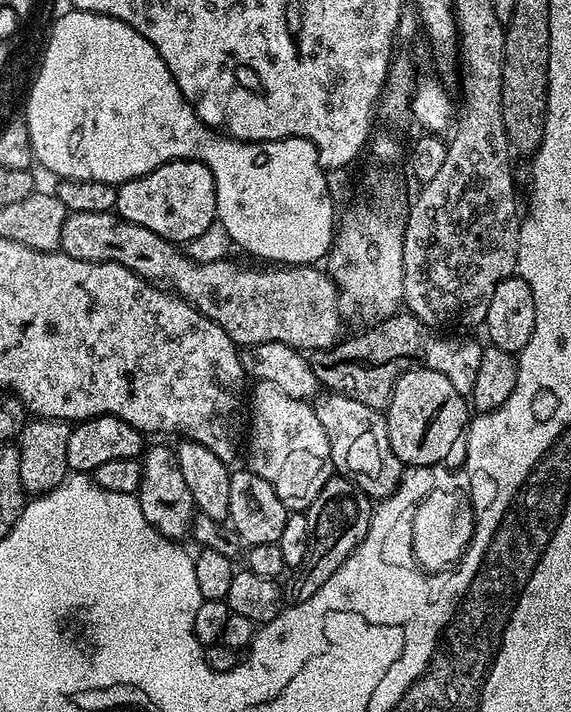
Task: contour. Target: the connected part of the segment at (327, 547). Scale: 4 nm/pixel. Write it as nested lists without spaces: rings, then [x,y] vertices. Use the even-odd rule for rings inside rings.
[[[339,474],[327,477],[321,492],[306,509],[310,539],[306,558],[293,575],[296,576],[292,580],[293,601],[299,602],[313,596],[336,573],[338,566],[350,558],[352,551],[366,538],[373,511],[373,501],[357,484]]]

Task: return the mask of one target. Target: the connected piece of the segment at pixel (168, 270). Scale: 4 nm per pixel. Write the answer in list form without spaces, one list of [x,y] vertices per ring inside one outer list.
[[[115,211],[102,214],[68,213],[66,222],[62,222],[62,242],[59,251],[70,258],[78,258],[86,262],[114,262],[126,266],[134,274],[144,280],[159,282],[167,286],[176,295],[193,304],[206,318],[210,318],[237,346],[251,346],[262,342],[282,342],[291,348],[301,350],[319,350],[331,348],[341,339],[340,316],[342,305],[340,293],[327,271],[316,266],[260,266],[264,268],[243,268],[240,264],[231,264],[231,259],[225,258],[218,262],[199,264],[188,259],[180,252],[175,243],[158,234],[154,230],[146,230],[146,226],[138,226],[126,218],[117,216]]]

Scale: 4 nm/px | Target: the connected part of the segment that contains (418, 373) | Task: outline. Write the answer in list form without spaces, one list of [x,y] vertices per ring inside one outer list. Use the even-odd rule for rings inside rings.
[[[413,366],[398,378],[386,409],[390,446],[400,463],[409,469],[427,470],[443,465],[452,447],[459,445],[465,435],[470,423],[468,412],[470,404],[466,396],[454,388],[445,374],[425,366]]]

